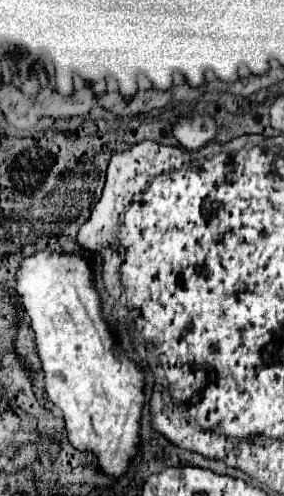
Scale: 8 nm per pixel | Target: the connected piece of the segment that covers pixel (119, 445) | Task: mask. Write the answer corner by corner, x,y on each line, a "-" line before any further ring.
37,252
23,260
17,272
17,294
25,308
25,316
35,332
35,344
45,372
45,390
55,406
63,410
69,442
79,450
91,450
99,458
99,466
113,476
121,476
139,446
139,418
145,404
143,374
119,350
101,318
101,300
91,284
91,272
85,258

